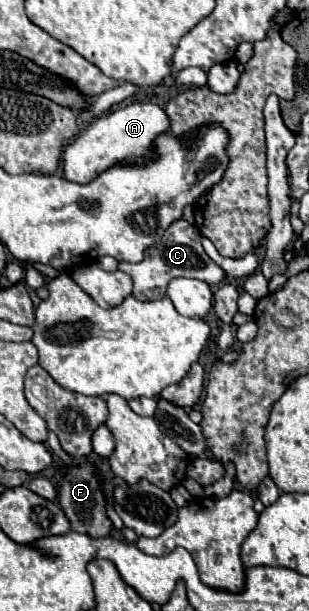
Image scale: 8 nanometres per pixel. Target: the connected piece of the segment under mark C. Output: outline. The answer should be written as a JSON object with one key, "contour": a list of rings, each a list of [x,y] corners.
{"contour":[[[180,218],[176,222],[172,222],[166,232],[162,234],[160,242],[150,246],[144,252],[144,260],[130,264],[130,262],[120,262],[118,264],[120,270],[124,270],[126,274],[132,276],[134,280],[134,290],[132,296],[138,300],[156,300],[162,298],[166,294],[166,286],[172,278],[184,276],[184,278],[198,278],[208,282],[210,286],[216,286],[224,280],[224,272],[220,266],[216,266],[204,252],[202,244],[200,244],[200,232],[186,220]]]}

